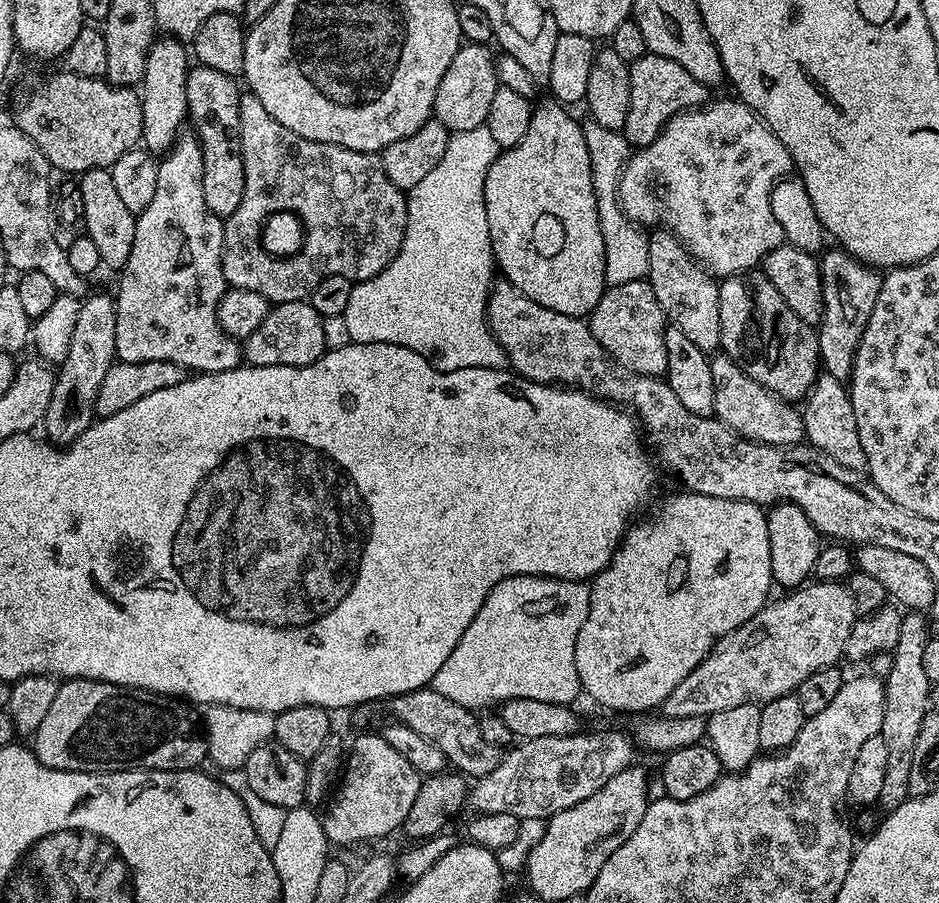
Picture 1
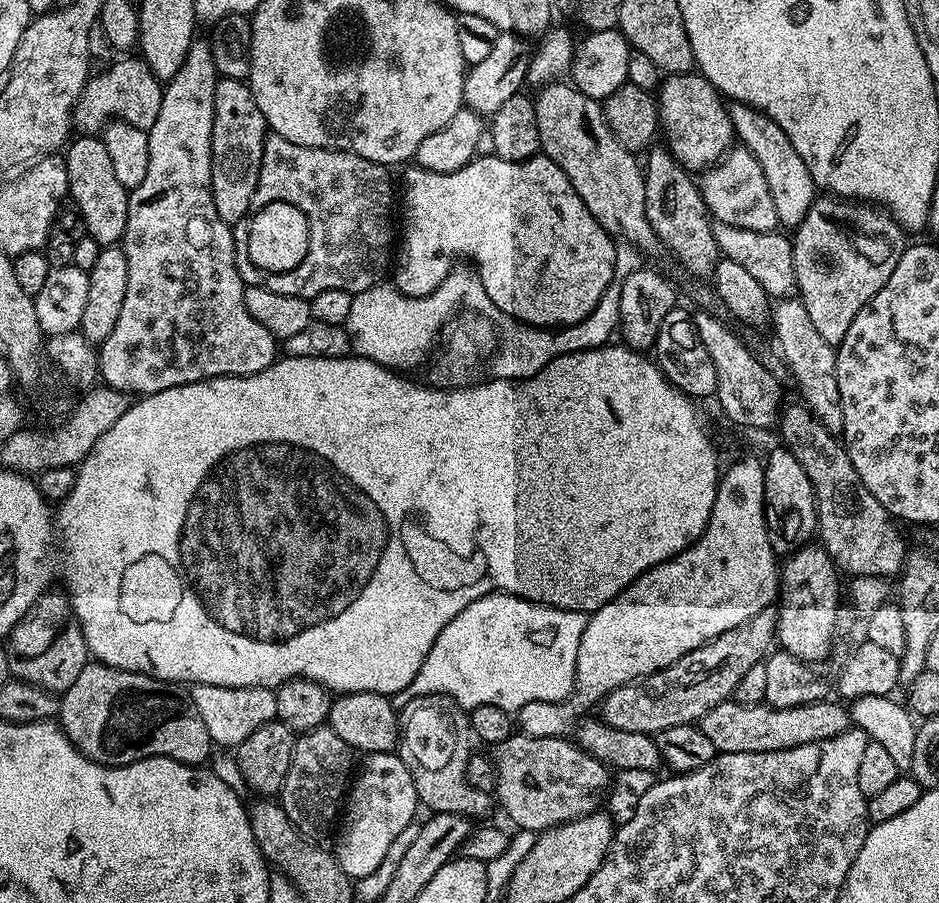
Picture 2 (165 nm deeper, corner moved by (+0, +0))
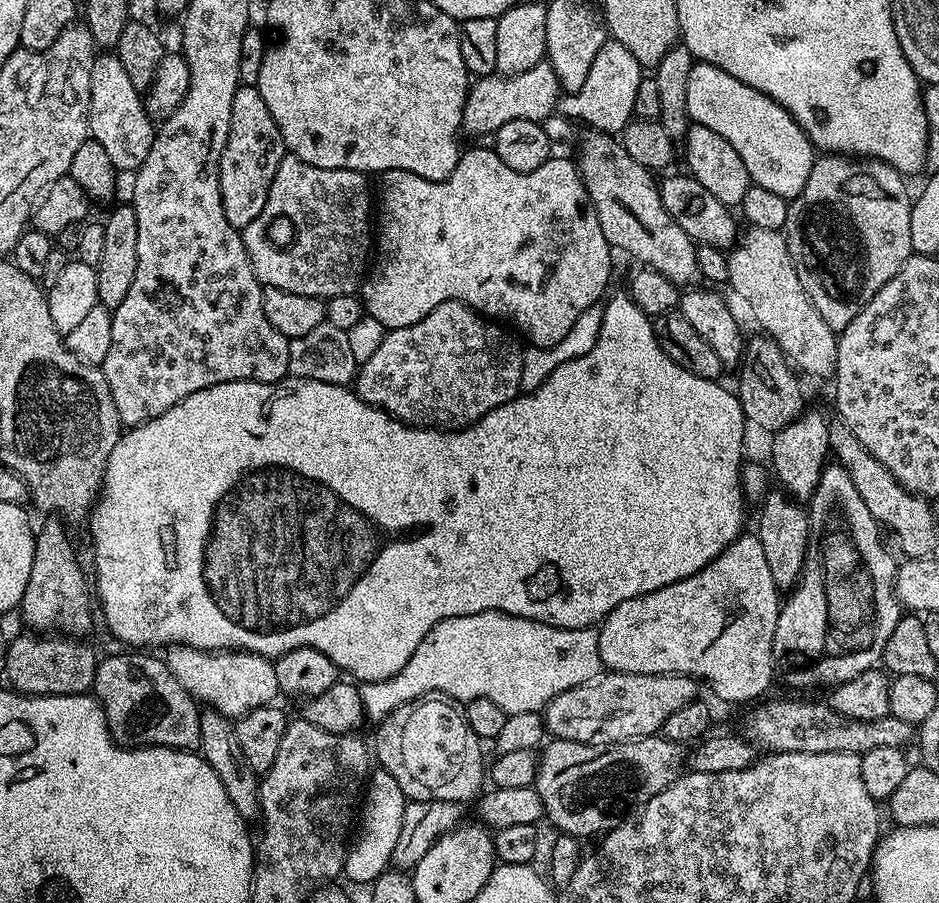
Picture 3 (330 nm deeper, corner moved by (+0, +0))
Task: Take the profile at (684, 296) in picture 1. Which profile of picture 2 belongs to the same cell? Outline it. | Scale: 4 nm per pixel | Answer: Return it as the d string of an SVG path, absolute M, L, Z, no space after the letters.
M653 147L647 156L644 189L646 190L646 218L650 226L661 245L665 249L669 248L680 259L681 266L690 275L711 277L713 270L716 269L718 253L712 233L713 221L704 204L704 197L700 195L699 183L694 179L693 173L678 163L667 147Z

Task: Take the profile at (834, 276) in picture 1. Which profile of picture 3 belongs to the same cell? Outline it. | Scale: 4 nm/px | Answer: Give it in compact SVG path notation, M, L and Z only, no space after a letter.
M824 154L814 162L810 178L806 178L806 186L802 186L802 194L788 205L783 231L794 270L798 270L798 282L802 282L802 290L806 290L810 302L814 302L814 310L822 314L822 322L834 333L850 326L866 302L870 302L913 255L910 218L914 200L911 195L908 197L904 180L901 173L880 160Z

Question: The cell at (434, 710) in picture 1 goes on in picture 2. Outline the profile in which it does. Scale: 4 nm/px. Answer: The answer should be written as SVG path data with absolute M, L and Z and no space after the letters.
M513 734L495 745L495 799L517 825L517 829L537 834L597 811L610 791L610 769L598 758L582 750L571 739L530 738Z

